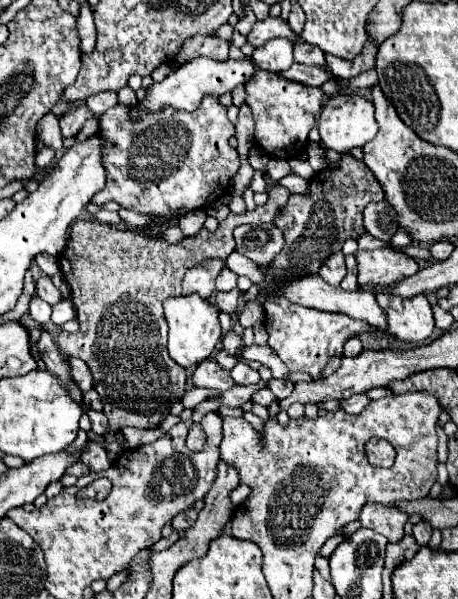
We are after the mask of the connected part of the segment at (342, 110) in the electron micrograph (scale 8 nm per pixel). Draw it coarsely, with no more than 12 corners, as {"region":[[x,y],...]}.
{"region":[[336,94],[318,118],[322,144],[346,154],[378,132],[374,104]]}

